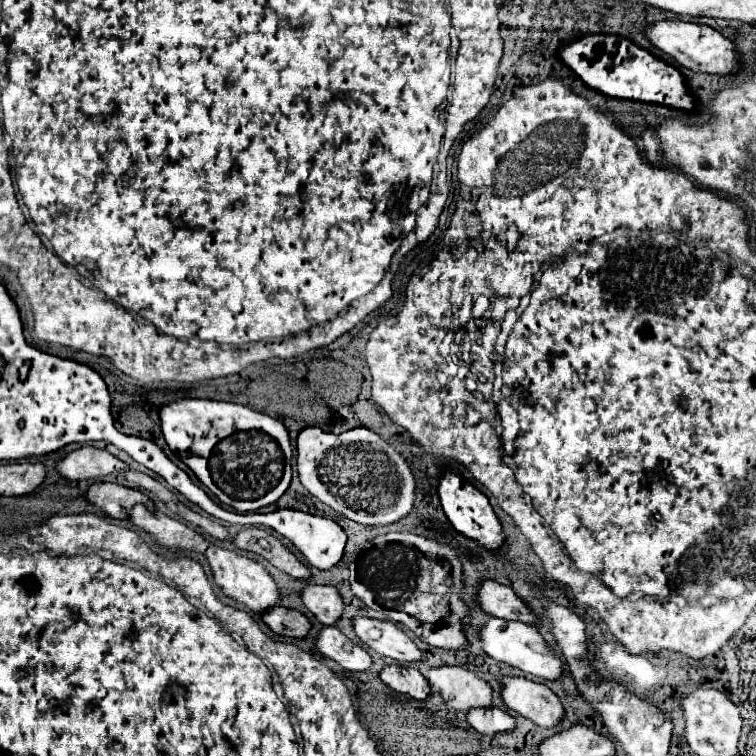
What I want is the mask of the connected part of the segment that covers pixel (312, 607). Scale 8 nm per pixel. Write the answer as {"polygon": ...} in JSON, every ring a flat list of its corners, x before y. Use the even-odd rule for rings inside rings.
{"polygon":[[309,583,301,591,301,601,323,625,335,625,335,621,343,613,341,595,331,585,313,585,313,583]]}

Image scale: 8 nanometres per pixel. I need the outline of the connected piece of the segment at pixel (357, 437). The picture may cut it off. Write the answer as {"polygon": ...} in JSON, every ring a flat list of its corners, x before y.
{"polygon":[[305,427,297,437,297,471,311,495,361,525,399,521,415,501,415,479,407,461,367,427,355,427,339,435]]}

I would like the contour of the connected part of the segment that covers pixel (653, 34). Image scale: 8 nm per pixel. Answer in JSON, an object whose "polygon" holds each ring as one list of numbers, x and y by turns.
{"polygon":[[665,19,665,21,657,21,653,25,647,25,645,35,657,49,671,55,677,63,681,63,683,67,687,67,691,71,727,75,727,73,733,73,737,69,737,55,735,55,731,41,727,41,721,33,717,33,709,25]]}

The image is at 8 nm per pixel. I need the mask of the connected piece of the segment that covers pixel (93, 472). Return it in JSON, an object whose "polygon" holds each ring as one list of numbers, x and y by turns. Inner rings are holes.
{"polygon":[[81,447,77,451,67,453,57,463,57,471,67,479,91,479,121,469,127,469,123,461,113,457,109,451,97,447]]}

